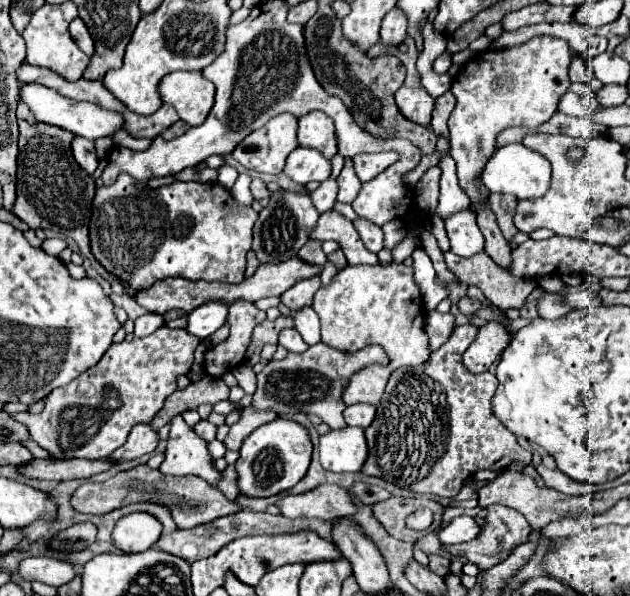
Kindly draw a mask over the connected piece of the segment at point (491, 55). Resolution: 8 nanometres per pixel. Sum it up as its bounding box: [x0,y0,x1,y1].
[449,36,571,210]

